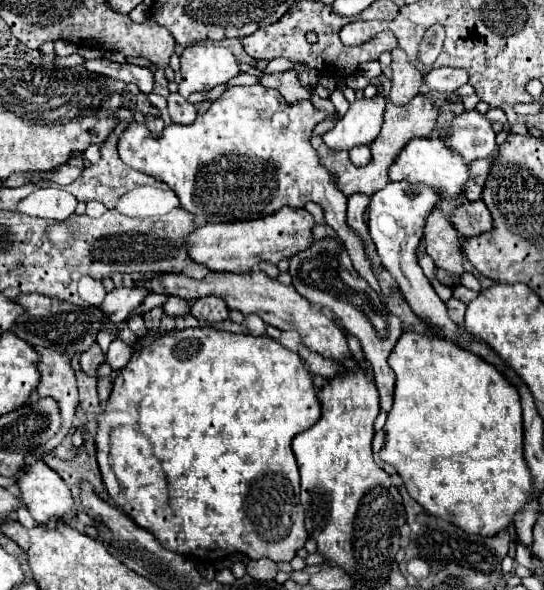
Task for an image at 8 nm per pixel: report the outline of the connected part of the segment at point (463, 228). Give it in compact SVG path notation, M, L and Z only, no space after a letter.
M482 200L466 202L466 204L458 206L450 214L450 222L456 228L456 232L460 232L466 238L492 230L492 216Z

